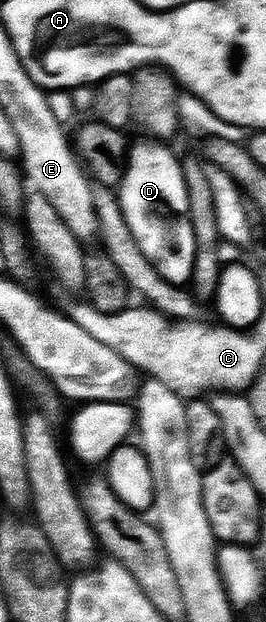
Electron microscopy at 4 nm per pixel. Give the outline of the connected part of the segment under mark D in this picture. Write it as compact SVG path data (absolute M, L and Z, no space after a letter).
M150 142L154 144L138 144L129 149L128 152L128 163L126 165L126 174L122 178L120 185L120 201L122 205L122 212L124 218L127 220L128 229L131 230L132 234L135 236L136 242L139 244L140 250L144 254L144 258L148 260L155 268L156 271L167 280L168 283L177 286L186 286L191 283L193 278L193 264L194 259L196 258L197 246L196 246L196 234L193 233L192 218L190 217L189 212L189 196L188 196L188 186L185 184L185 174L183 172L183 165L180 163L180 160L173 156L169 152L169 147L163 146L158 142Z

